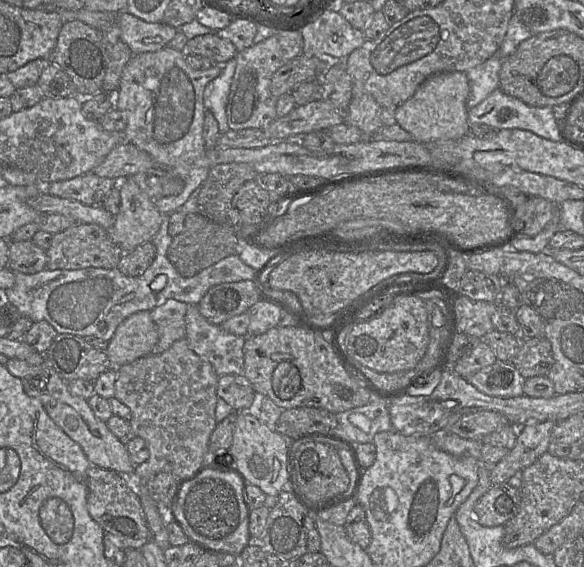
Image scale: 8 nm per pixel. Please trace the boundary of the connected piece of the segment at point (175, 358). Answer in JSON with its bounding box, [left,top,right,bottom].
[115,338,218,550]

